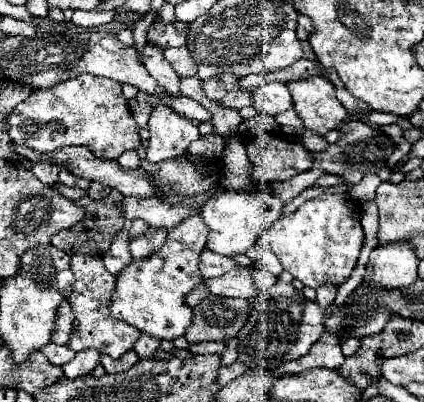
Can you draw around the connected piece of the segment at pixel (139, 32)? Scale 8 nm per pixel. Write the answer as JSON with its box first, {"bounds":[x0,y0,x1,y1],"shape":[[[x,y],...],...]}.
{"bounds":[132,17,154,61],"shape":[[[143,17],[134,24],[132,29],[134,38],[134,47],[137,49],[138,59],[141,61],[142,51],[147,43],[146,35],[148,27],[152,24],[154,17]]]}

